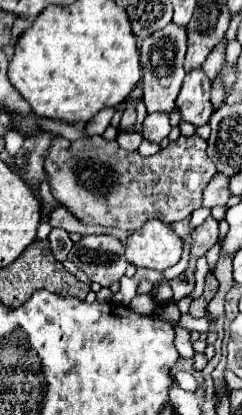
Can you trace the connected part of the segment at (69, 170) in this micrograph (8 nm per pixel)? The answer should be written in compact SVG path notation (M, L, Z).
M198 135L178 137L178 141L160 149L152 157L140 157L138 151L128 153L120 149L116 141L106 141L102 137L84 137L74 143L54 137L44 157L44 171L50 177L50 191L56 201L60 201L80 223L118 227L126 231L136 231L150 219L160 219L168 225L188 219L202 207L202 191L216 175L216 167L206 155L206 141Z

